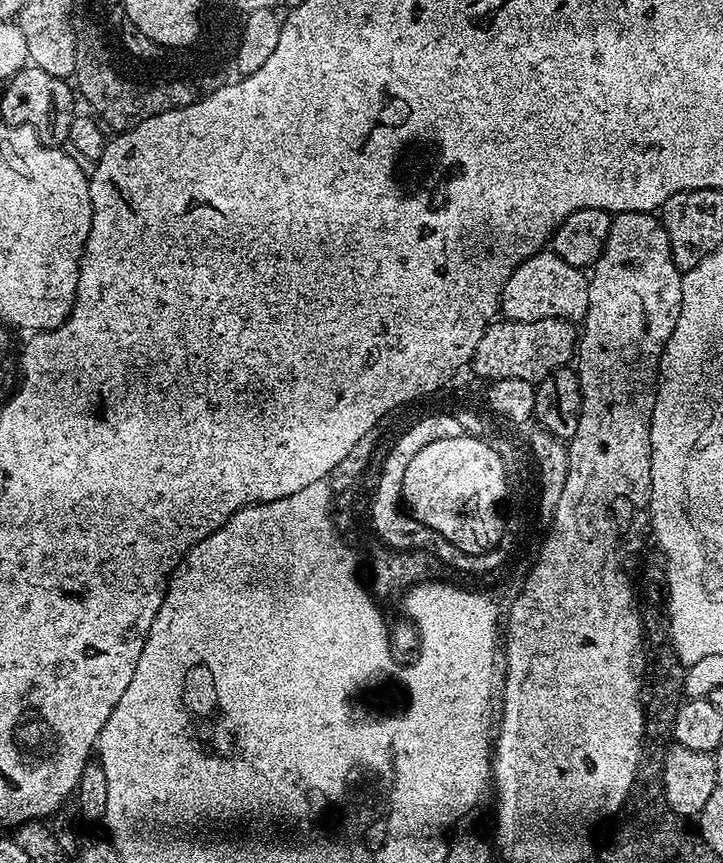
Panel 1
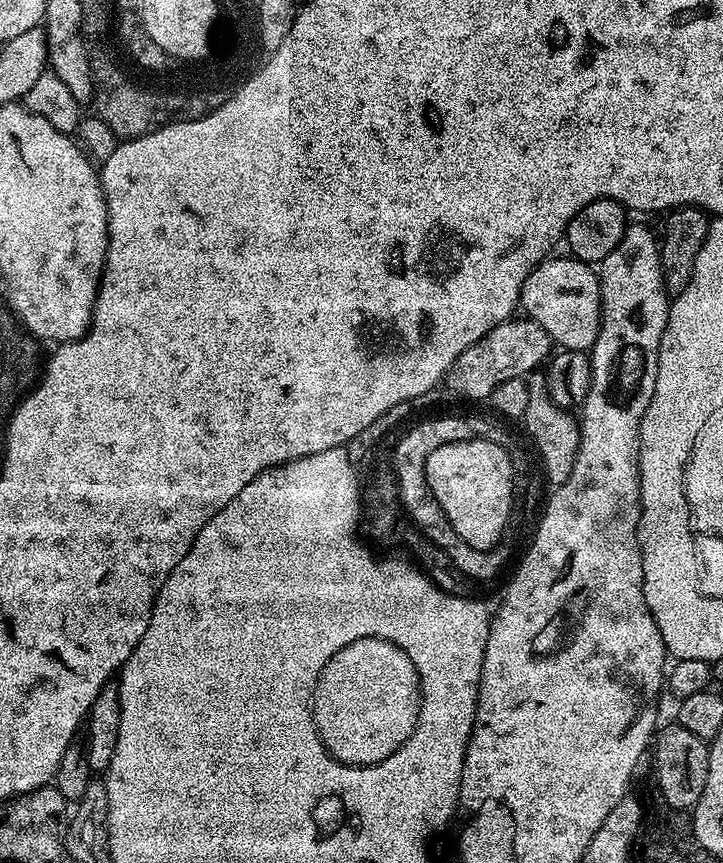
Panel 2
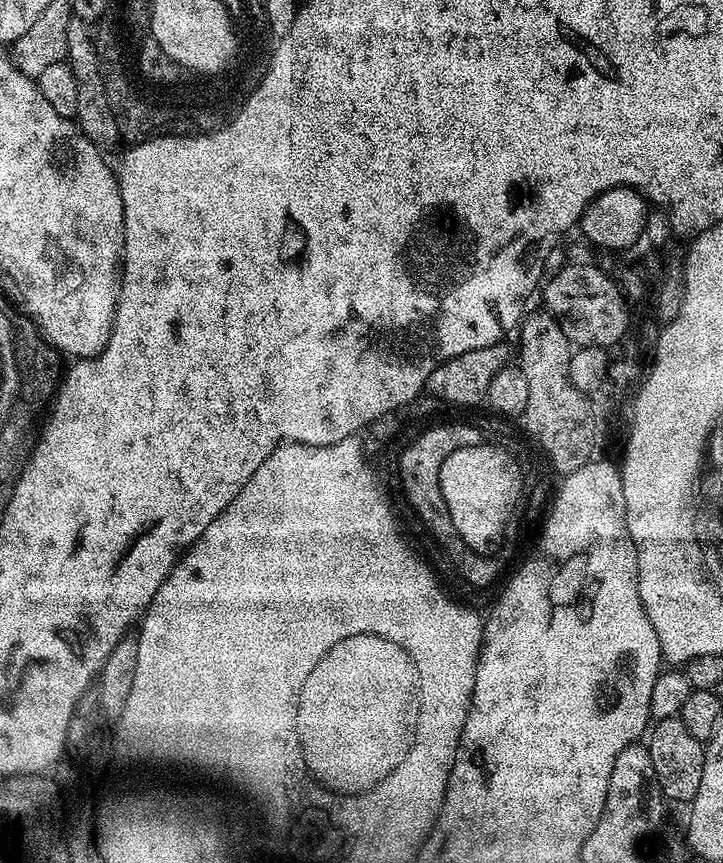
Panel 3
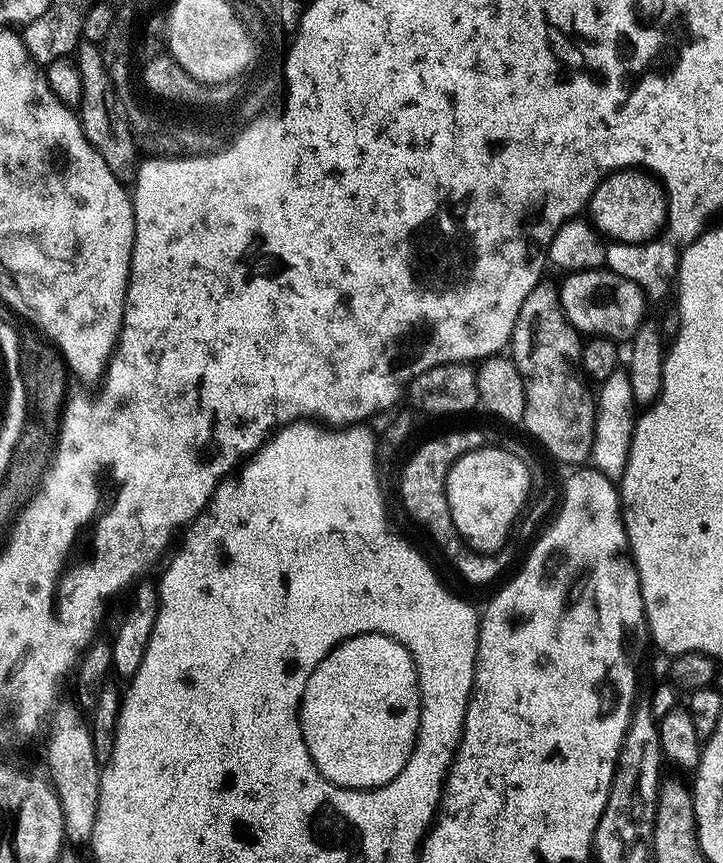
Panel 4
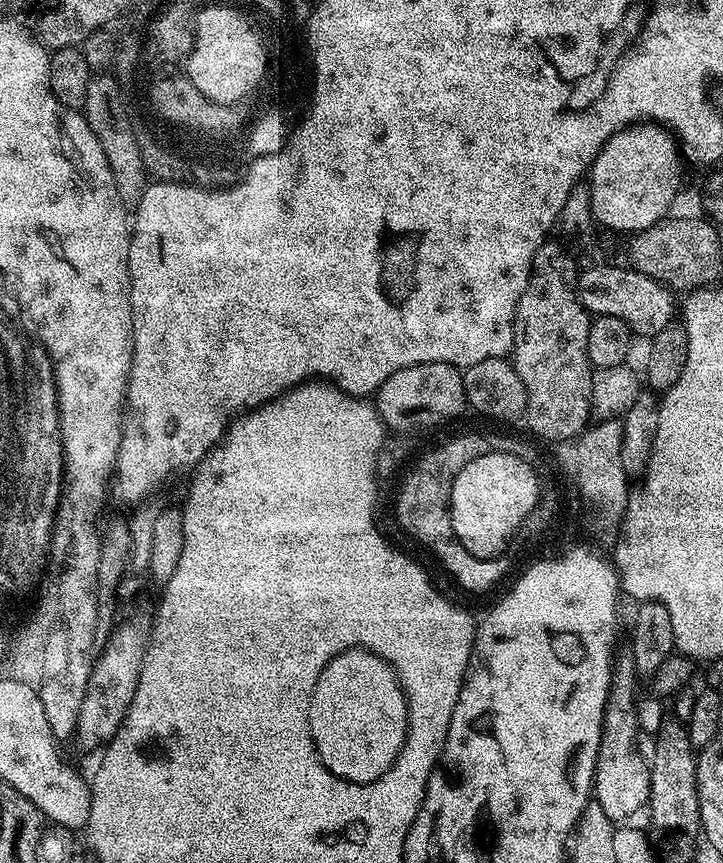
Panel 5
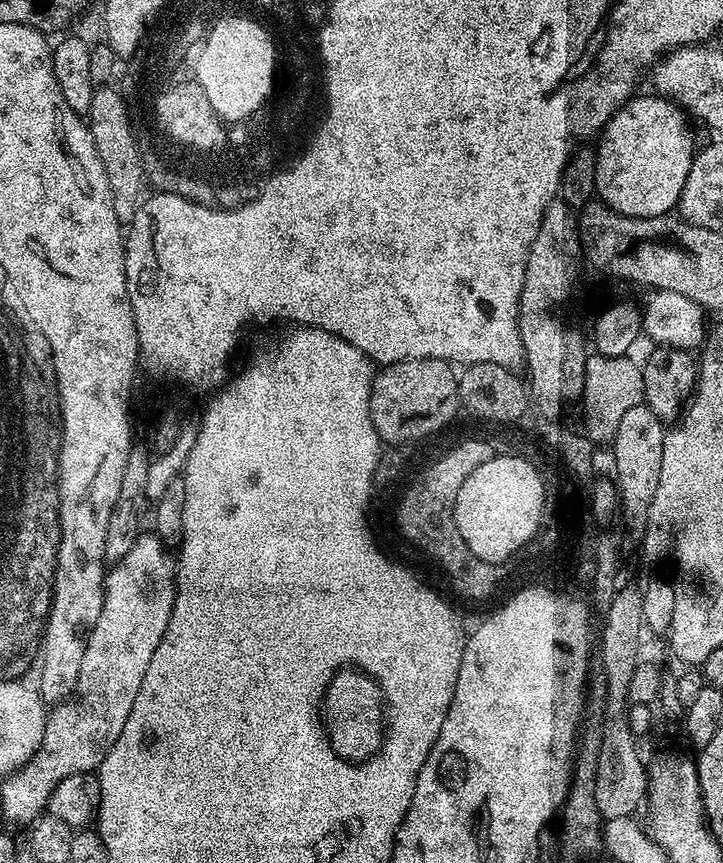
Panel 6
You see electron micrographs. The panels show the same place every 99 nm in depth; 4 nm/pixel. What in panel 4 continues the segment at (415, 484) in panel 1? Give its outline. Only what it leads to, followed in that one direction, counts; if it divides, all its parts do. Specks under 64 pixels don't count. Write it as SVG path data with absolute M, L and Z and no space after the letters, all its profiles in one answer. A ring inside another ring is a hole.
M485 446L454 461L448 472L448 505L464 543L469 548L476 544L476 551L491 554L504 540L506 521L512 520L517 494L524 488L528 488L528 475L512 456L504 456L504 446Z

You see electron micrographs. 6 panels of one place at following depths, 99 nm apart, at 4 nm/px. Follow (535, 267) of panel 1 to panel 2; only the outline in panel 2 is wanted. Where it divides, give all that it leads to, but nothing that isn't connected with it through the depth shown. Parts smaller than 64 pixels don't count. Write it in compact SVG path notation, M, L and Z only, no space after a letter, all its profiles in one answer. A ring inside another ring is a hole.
M567 259L543 260L521 286L519 307L528 311L525 312L527 319L538 322L546 330L553 345L569 352L587 353L600 329L600 277L593 265Z

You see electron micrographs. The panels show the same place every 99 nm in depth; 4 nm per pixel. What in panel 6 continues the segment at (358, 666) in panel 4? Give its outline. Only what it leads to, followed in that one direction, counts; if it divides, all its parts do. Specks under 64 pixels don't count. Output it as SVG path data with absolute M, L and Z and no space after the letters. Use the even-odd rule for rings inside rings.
M341 670L328 684L322 701L322 723L328 740L337 756L349 762L371 760L381 751L386 735L386 704L382 699L380 685L372 677L359 670Z

